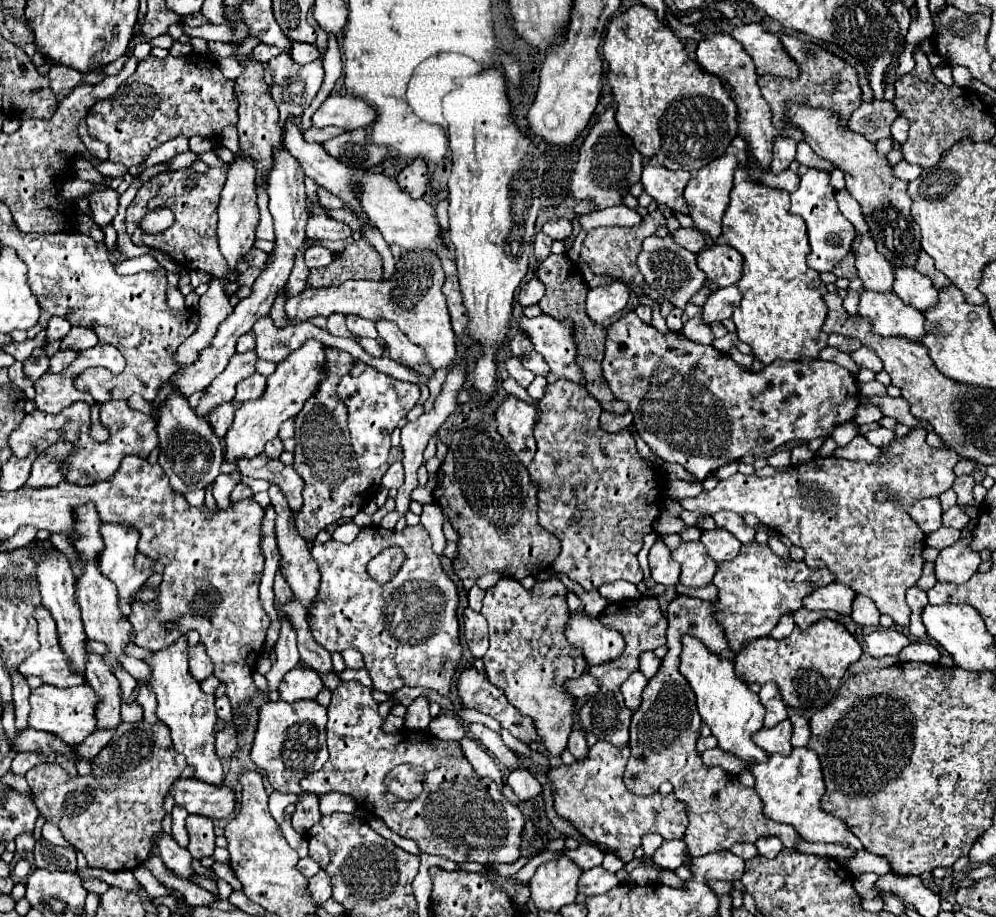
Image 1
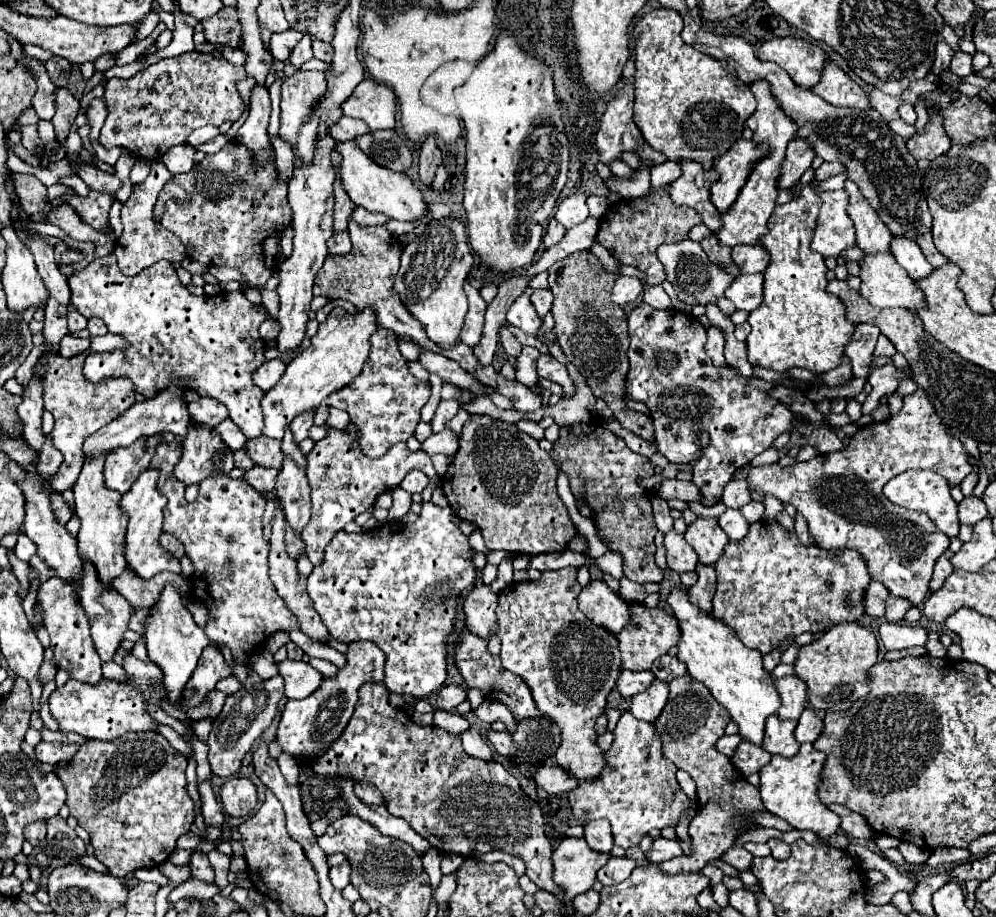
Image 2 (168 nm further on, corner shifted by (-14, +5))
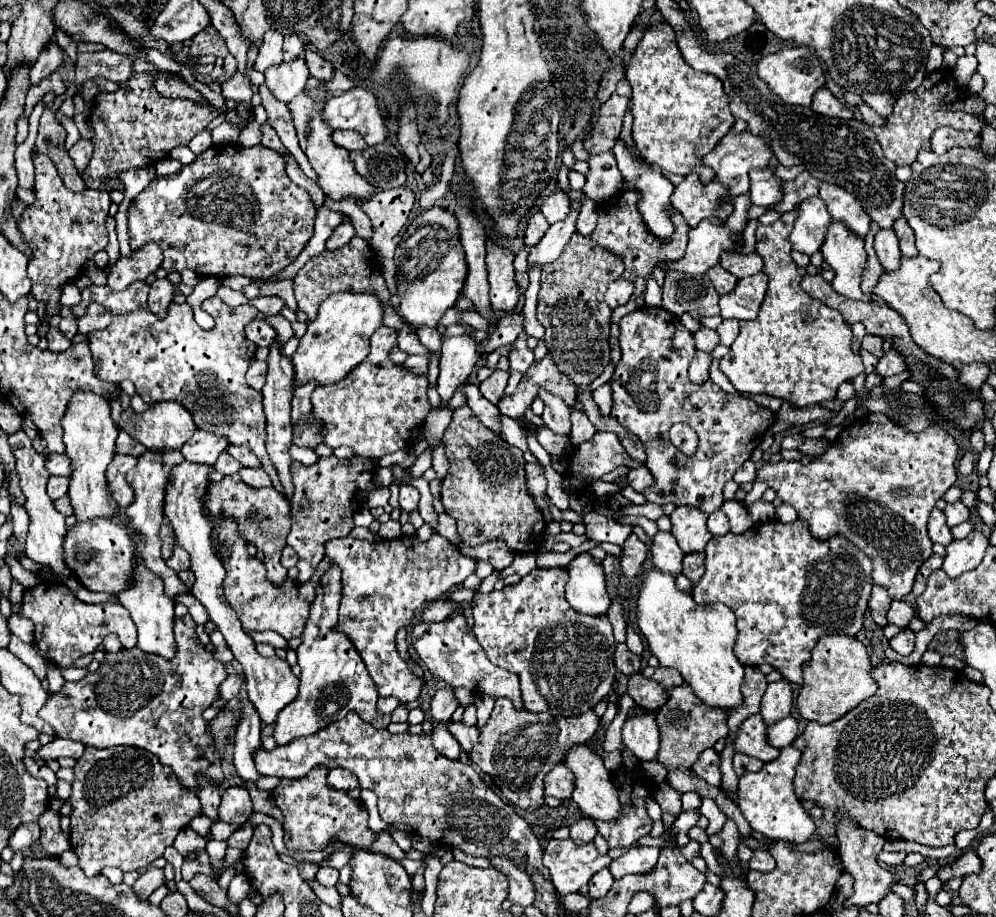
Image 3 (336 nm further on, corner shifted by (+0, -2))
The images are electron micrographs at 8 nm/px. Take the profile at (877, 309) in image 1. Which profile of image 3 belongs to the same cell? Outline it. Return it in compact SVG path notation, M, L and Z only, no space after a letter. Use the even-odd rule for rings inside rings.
M833 222L827 232L821 254L835 270L835 278L831 284L839 294L861 302L871 302L869 296L861 290L863 272L867 270L867 252L859 236L855 236L843 224Z

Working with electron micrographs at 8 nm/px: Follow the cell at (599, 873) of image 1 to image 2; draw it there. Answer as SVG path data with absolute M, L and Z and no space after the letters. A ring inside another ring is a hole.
M611 857L607 861L607 865L603 865L599 869L597 879L603 885L615 885L615 883L621 883L623 879L627 879L635 867L637 867L637 863L629 857Z

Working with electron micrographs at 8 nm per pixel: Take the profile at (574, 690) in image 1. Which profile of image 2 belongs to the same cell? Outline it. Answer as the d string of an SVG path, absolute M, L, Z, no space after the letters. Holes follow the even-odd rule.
M623 671L617 681L617 691L623 697L633 697L633 695L645 691L653 681L655 681L655 675L651 671L639 671L639 673Z

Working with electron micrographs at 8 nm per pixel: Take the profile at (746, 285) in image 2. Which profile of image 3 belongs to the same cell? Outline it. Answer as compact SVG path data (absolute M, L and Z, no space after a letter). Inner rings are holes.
M765 274L745 276L737 282L737 288L725 296L721 296L721 316L723 318L735 318L735 320L751 320L757 316L759 306L763 302L767 290L767 278Z

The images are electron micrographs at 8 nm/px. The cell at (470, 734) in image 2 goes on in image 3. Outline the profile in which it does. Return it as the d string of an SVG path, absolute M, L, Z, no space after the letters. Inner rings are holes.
M437 726L433 730L433 746L437 748L437 752L441 752L443 756L451 758L451 760L459 760L461 754L461 746L459 742L451 736L451 732L443 726Z

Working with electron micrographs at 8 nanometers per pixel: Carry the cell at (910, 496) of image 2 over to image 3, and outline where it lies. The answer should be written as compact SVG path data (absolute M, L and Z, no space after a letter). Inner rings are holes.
M933 508L931 510L931 516L929 516L929 522L927 522L927 530L929 530L929 538L937 544L951 544L951 532L949 532L949 526L945 524L945 514L939 510L939 508Z

